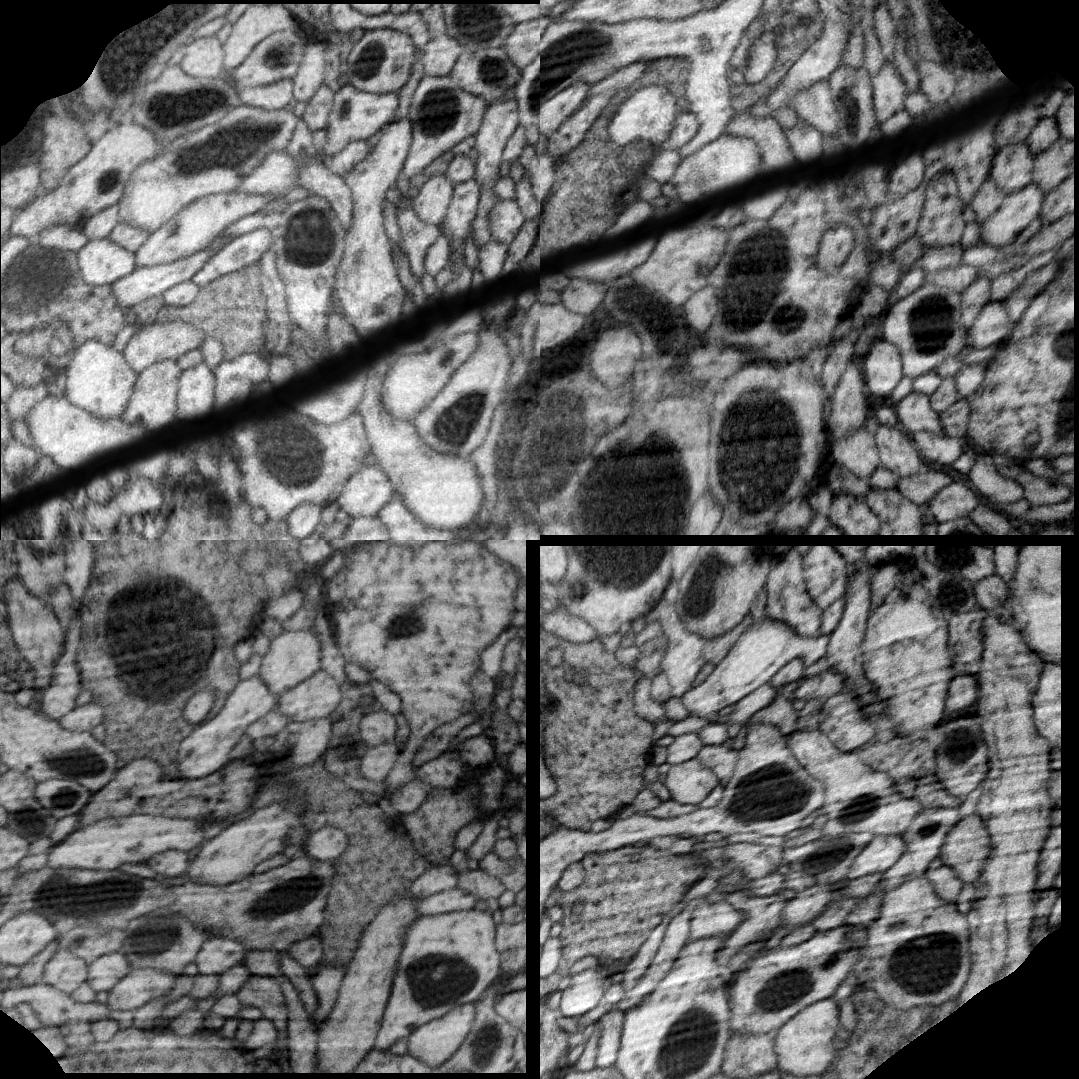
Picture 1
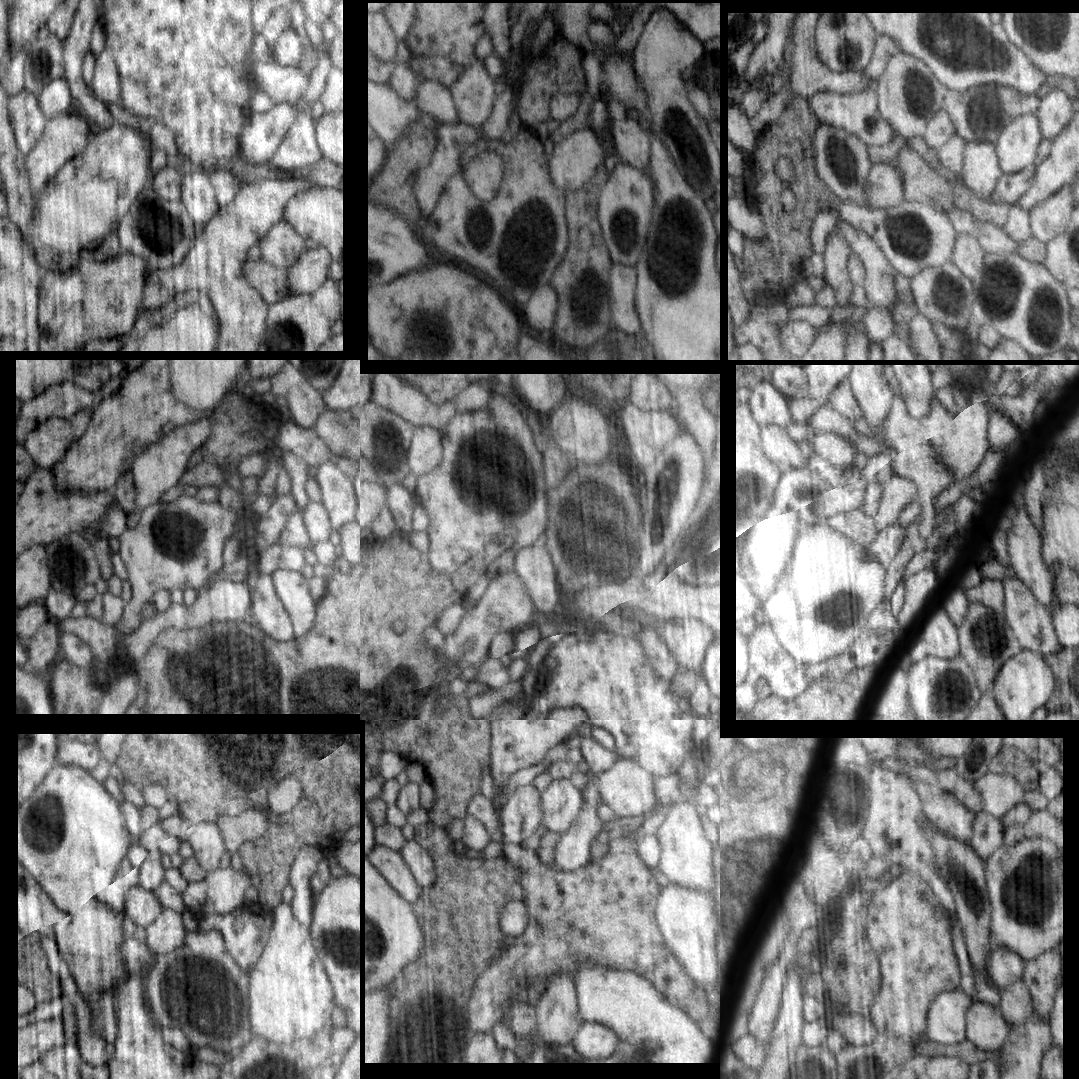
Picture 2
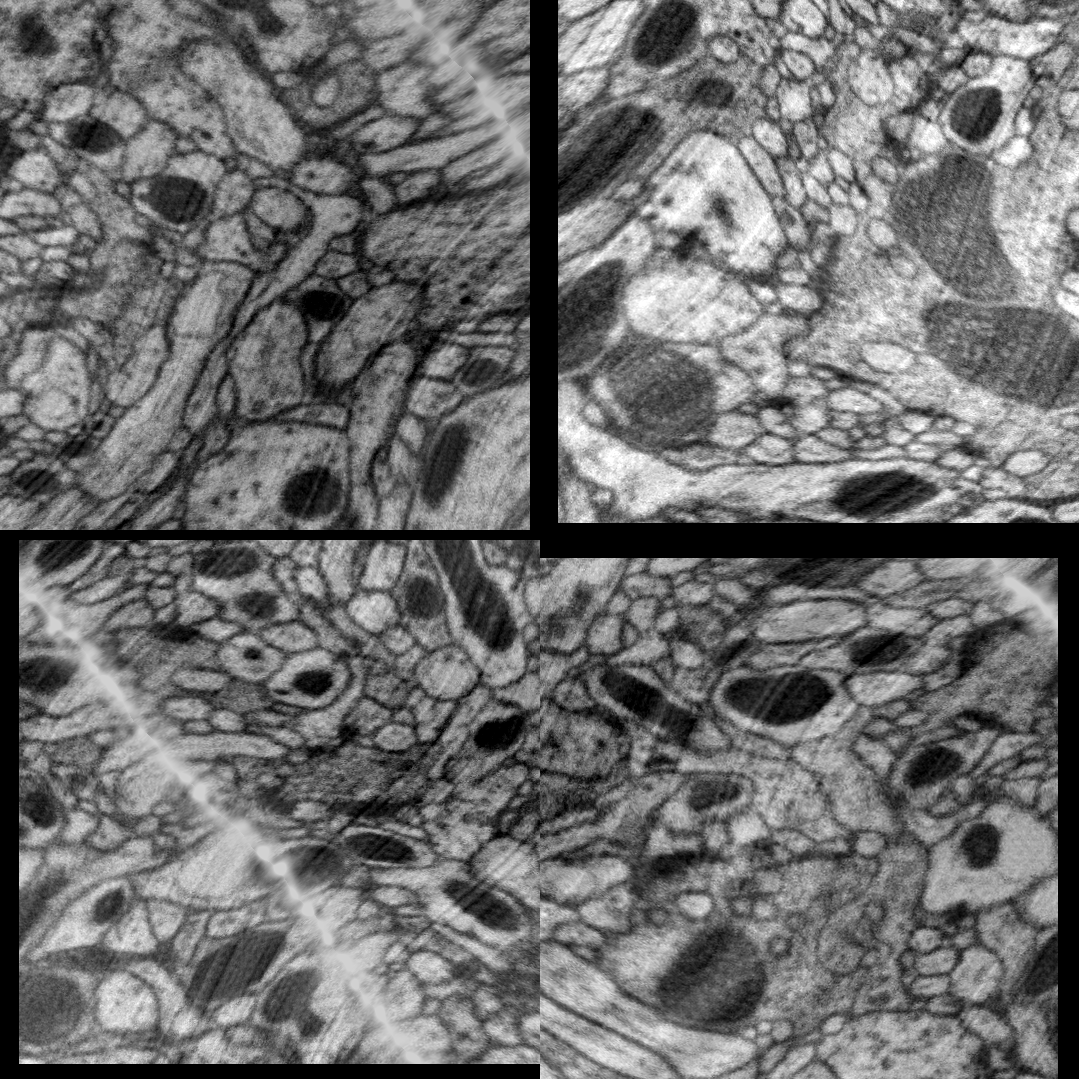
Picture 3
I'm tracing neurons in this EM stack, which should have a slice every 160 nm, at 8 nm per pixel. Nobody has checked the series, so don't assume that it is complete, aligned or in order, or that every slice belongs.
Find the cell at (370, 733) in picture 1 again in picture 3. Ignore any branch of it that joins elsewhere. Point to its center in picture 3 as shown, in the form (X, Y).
(805, 16)

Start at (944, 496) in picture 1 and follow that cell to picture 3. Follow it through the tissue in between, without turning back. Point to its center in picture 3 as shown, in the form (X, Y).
(333, 266)

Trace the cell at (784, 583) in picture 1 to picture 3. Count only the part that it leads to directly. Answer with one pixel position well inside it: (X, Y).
(145, 155)

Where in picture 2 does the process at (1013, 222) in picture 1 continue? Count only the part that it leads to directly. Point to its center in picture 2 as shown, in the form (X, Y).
(373, 32)

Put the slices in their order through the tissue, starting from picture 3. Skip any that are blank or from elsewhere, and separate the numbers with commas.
3, 2, 1

